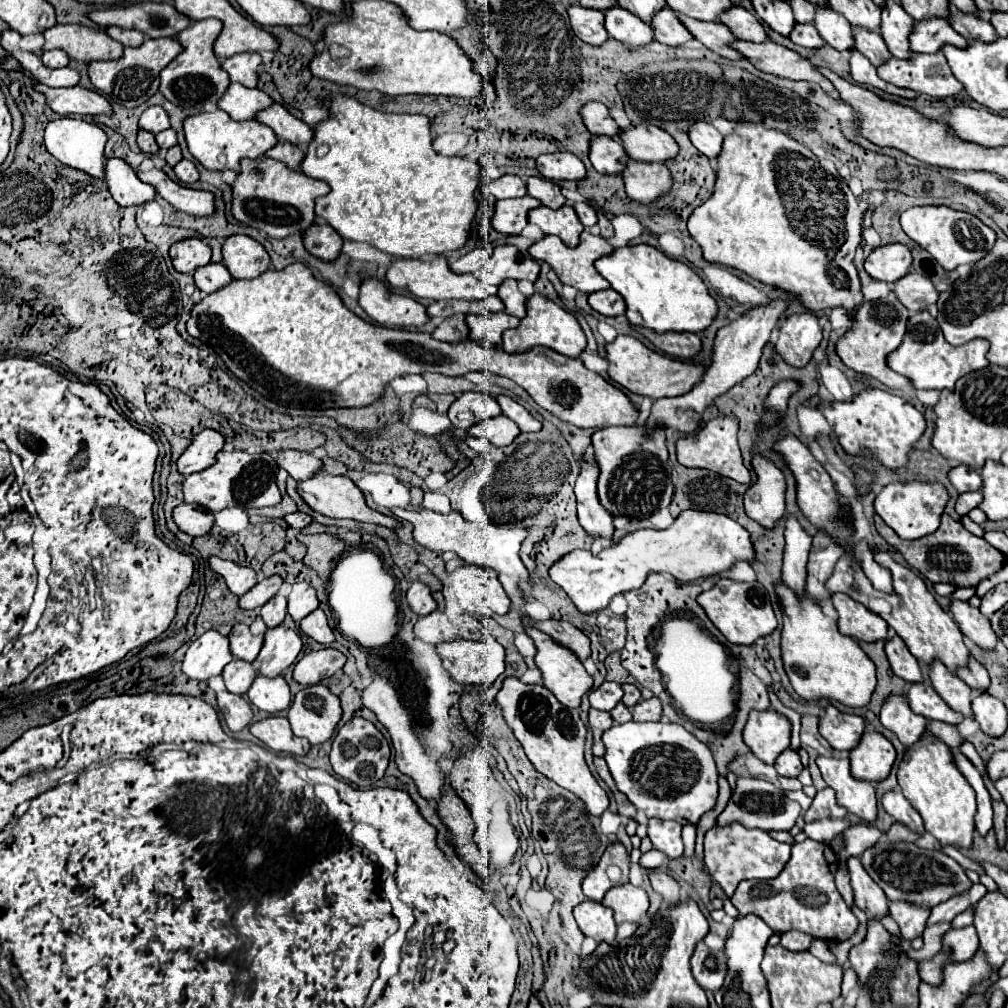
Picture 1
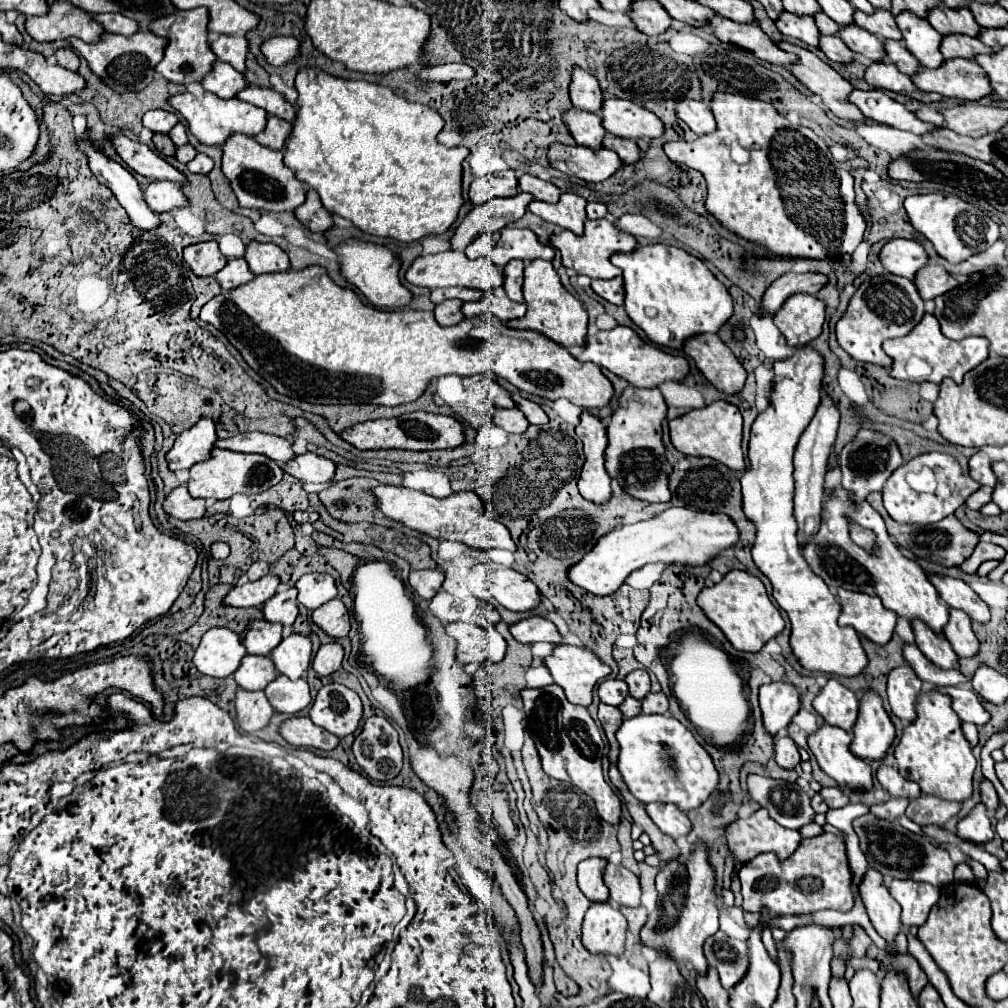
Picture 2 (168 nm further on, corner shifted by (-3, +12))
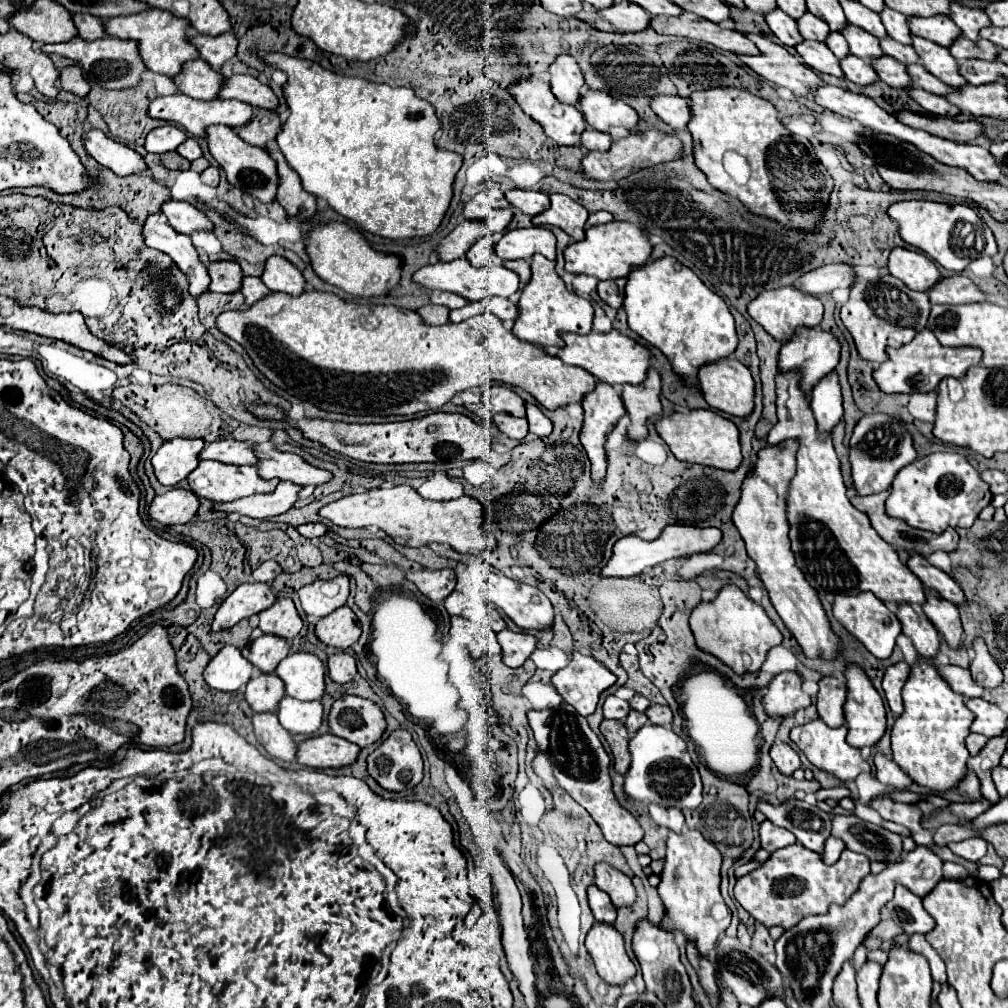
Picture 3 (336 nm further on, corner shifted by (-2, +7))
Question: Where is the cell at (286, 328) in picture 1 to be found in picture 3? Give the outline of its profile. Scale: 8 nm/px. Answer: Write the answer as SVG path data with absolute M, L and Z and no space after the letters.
M307 290L299 296L285 296L281 292L269 292L267 296L263 296L261 300L257 300L253 306L249 306L247 310L227 310L221 312L215 320L217 328L227 334L229 338L233 338L235 342L239 342L249 358L253 360L255 368L275 386L279 386L281 390L285 390L287 394L303 400L303 402L311 402L313 406L321 408L321 410L329 410L329 412L343 412L343 414L375 414L375 416L415 416L415 414L427 414L431 410L441 408L445 402L449 402L453 398L453 394L461 392L461 390L469 390L475 386L485 386L489 382L503 382L509 386L517 386L523 388L525 392L529 392L541 406L545 406L547 410L555 410L573 402L581 402L585 398L585 394L593 392L597 386L597 378L593 374L589 374L587 370L579 368L579 366L569 366L563 364L557 356L549 356L543 348L537 348L529 342L521 342L517 340L509 330L503 328L501 320L489 312L473 316L465 322L459 324L445 324L445 326L429 326L423 322L423 318L413 312L413 310L403 310L403 308L395 308L395 306L373 306L373 304L353 304L353 302L343 302L339 296L331 294L331 292L319 292L319 290Z

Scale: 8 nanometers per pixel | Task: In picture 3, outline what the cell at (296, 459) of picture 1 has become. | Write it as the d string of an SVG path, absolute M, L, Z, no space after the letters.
M219 440L219 442L211 442L203 448L201 452L203 460L217 460L223 464L257 464L257 456L255 450L249 442L241 442L241 440Z

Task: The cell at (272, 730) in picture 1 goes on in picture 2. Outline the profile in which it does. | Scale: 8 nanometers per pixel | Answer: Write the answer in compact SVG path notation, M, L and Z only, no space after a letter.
M292 717L284 721L280 733L292 747L316 747L322 751L332 751L340 743L340 737L314 725L310 717Z

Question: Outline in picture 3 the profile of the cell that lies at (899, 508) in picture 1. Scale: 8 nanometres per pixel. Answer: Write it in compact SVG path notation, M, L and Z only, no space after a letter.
M937 452L915 460L897 472L891 494L885 502L885 512L891 518L905 520L913 528L943 532L947 526L969 528L981 508L991 502L989 486L979 478L979 472L965 456L953 452Z

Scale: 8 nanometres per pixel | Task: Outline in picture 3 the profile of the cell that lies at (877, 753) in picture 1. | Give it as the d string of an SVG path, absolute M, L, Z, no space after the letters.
M849 664L847 678L847 702L845 702L845 726L849 728L847 742L853 748L875 746L885 734L887 718L879 692L873 688L861 668Z

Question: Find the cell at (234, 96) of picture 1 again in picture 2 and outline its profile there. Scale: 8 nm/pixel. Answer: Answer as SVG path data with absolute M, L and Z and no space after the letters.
M214 61L210 75L206 75L206 79L202 79L200 85L206 91L210 91L222 99L230 99L230 97L236 97L236 93L242 91L242 87L246 87L246 79L242 73L238 73L228 63Z

